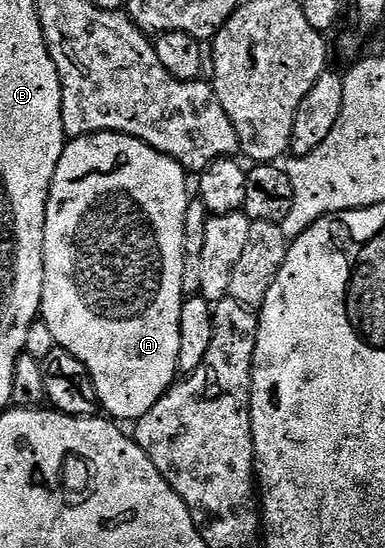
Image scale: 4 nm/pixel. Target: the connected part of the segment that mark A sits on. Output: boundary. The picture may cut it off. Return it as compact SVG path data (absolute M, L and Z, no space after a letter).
M103 131L97 135L84 135L80 139L68 139L64 144L64 152L58 161L58 169L54 169L54 181L50 185L48 204L46 205L46 229L44 230L44 284L42 285L42 301L40 315L42 323L48 326L52 339L61 351L68 351L90 373L94 381L94 389L98 389L101 408L113 420L129 419L135 421L142 418L154 404L161 399L172 386L178 375L178 341L180 340L180 318L182 305L186 298L182 289L182 273L184 272L184 222L186 209L190 202L188 195L189 176L184 166L174 161L169 155L163 155L150 145L138 141L129 135L115 135Z

